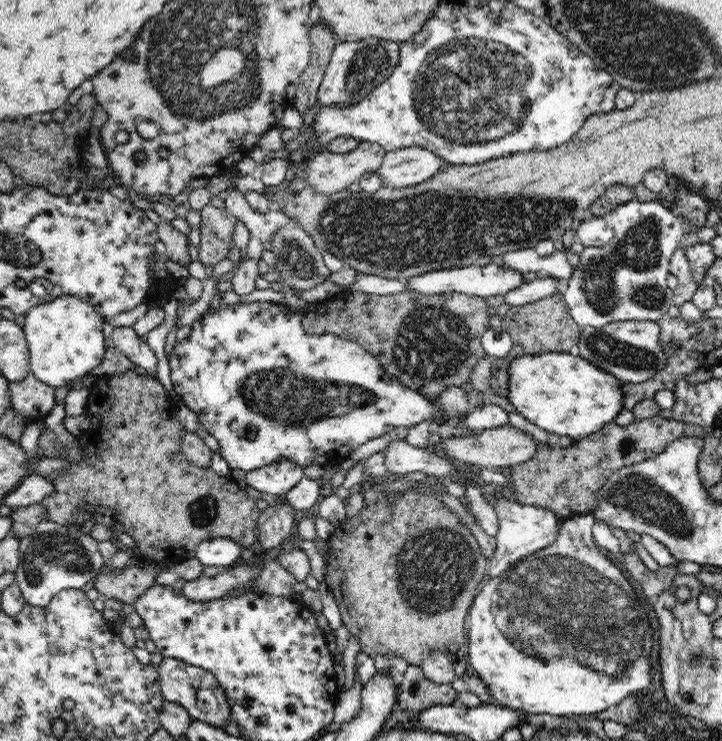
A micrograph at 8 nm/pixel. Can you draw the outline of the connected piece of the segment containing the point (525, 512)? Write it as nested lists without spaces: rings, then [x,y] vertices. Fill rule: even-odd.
[[[491,498],[489,502],[496,511],[500,530],[495,536],[496,552],[494,552],[494,558],[489,561],[486,578],[501,575],[506,569],[518,564],[520,558],[548,548],[548,546],[552,546],[556,542],[556,538],[560,534],[563,518],[556,515],[552,509],[538,507],[538,505],[524,505],[512,502],[508,498]]]

